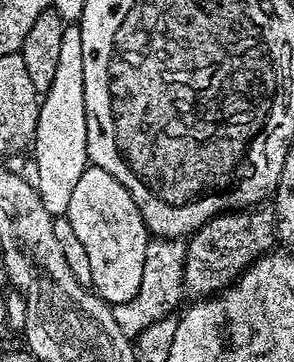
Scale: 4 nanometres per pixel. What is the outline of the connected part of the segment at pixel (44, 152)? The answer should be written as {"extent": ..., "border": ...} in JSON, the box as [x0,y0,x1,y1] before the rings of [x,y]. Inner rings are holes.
{"extent":[31,22,88,218],"border":[[[69,22],[64,25],[61,36],[61,48],[58,52],[53,78],[47,82],[47,92],[44,91],[39,105],[35,136],[32,140],[31,153],[35,158],[37,178],[35,187],[41,198],[44,210],[53,218],[66,215],[70,195],[77,179],[88,167],[87,159],[87,119],[85,118],[84,98],[84,63],[81,53],[81,30],[77,22]]]}

